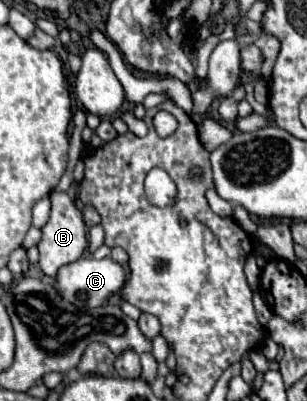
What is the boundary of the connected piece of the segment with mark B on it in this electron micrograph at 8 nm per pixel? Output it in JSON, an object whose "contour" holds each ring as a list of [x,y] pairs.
{"contour":[[[54,191],[50,195],[50,201],[52,201],[52,213],[48,223],[42,227],[42,241],[38,243],[38,249],[40,249],[40,269],[44,271],[46,277],[56,279],[56,273],[62,265],[74,263],[84,255],[84,251],[88,249],[88,239],[82,213],[76,209],[70,195],[64,191]]]}

